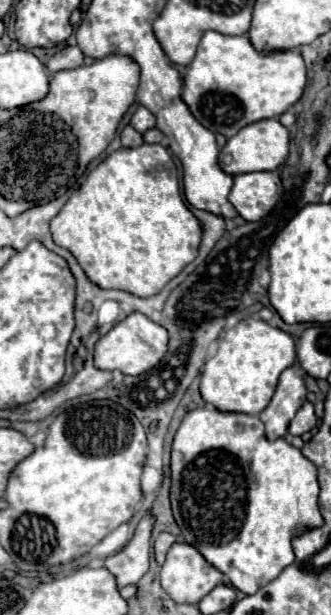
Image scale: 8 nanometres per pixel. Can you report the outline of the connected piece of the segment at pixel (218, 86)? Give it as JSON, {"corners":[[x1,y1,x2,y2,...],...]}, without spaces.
{"corners":[[205,32,183,80,183,100,193,116,211,132,231,138,243,126,265,118,277,118,291,108,303,94,307,70,297,50,263,54,253,48,245,34,225,36,219,32]]}

